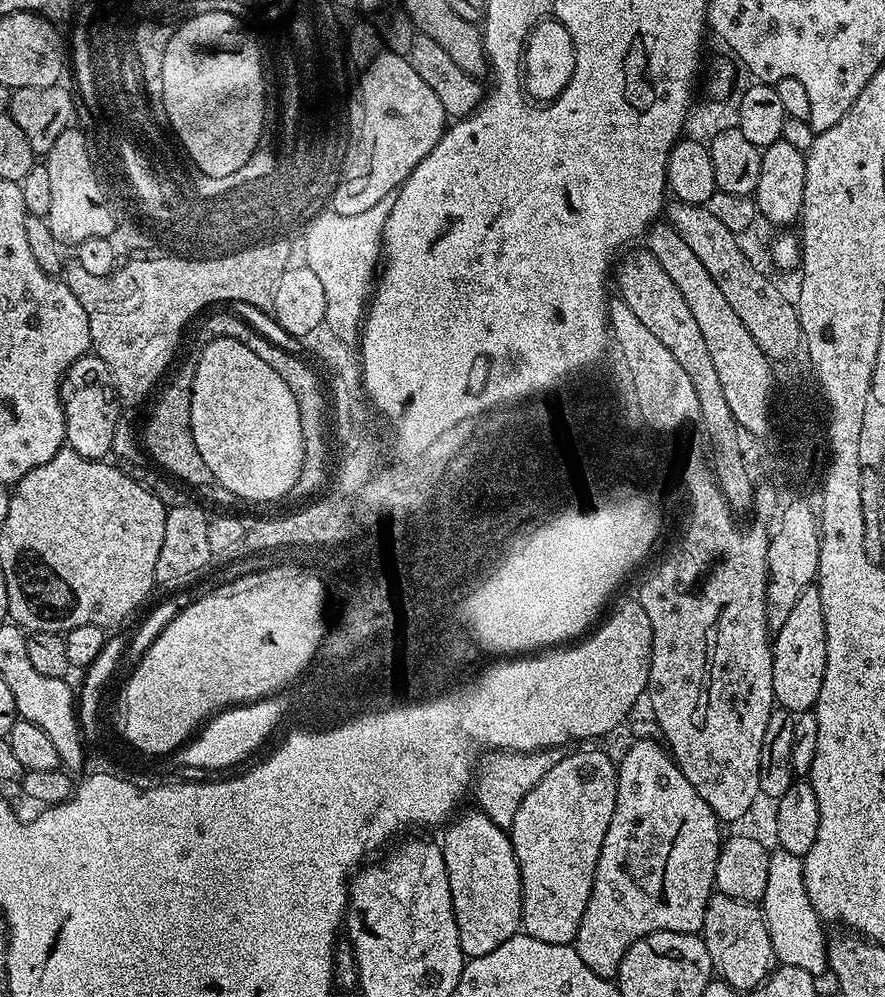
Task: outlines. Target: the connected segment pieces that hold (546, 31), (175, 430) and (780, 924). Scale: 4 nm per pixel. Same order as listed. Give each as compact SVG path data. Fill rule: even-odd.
M554 11L543 12L538 22L527 30L527 38L515 62L518 83L521 86L536 84L536 100L531 103L532 108L537 112L548 112L555 107L577 81L574 66L581 64L570 22L565 22L563 16Z
M190 358L176 372L176 377L163 385L164 393L156 400L152 413L148 416L148 425L142 430L142 448L145 453L164 472L169 472L173 481L181 485L193 484L200 488L203 484L213 483L210 466L198 454L198 446L194 442L192 423L190 422L190 402L192 401L192 383L196 373L196 360Z
M777 847L775 851L768 858L768 881L762 901L773 954L780 964L798 966L817 978L823 977L823 972L825 974L829 971L825 944L826 928L823 928L825 925L822 918L810 902L810 894L806 894L804 861L801 857L787 852L785 848Z

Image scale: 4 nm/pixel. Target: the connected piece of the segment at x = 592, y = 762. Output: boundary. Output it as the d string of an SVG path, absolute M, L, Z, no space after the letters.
M572 752L569 756L568 753L561 755L559 762L526 794L514 816L510 835L520 863L520 919L523 931L538 938L538 942L560 945L572 944L576 939L586 902L592 893L598 854L602 850L602 842L614 814L617 767L617 761L611 760L604 752Z

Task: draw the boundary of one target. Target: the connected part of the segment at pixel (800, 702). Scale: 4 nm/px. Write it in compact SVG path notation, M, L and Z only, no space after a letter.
M816 586L805 588L794 602L790 618L782 622L772 640L772 694L779 707L787 708L793 714L815 709L816 699L822 690L822 678L826 666L826 622L824 603L820 589Z

